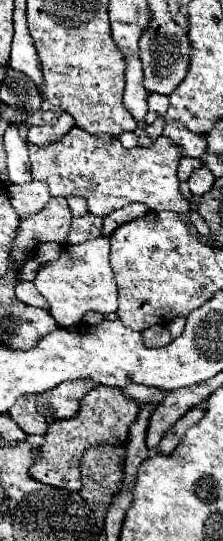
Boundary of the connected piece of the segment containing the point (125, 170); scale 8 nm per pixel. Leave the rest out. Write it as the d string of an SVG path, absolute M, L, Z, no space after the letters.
M73 127L55 145L37 147L29 143L29 157L33 181L45 181L53 197L75 195L87 199L89 211L97 217L105 217L135 201L145 203L151 211L175 211L181 215L189 215L191 211L189 201L179 191L177 167L183 155L169 137L161 135L153 147L125 149L111 135L89 135Z

